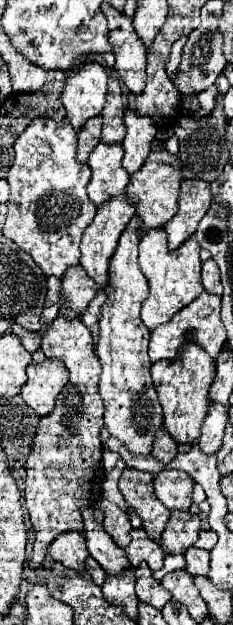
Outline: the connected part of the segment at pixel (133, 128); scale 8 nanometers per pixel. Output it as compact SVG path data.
M130 109L124 111L124 123L126 123L126 137L122 141L124 147L122 165L128 173L136 173L146 161L148 153L152 151L158 129L156 125L152 125L152 121L148 121L148 117L140 117Z

